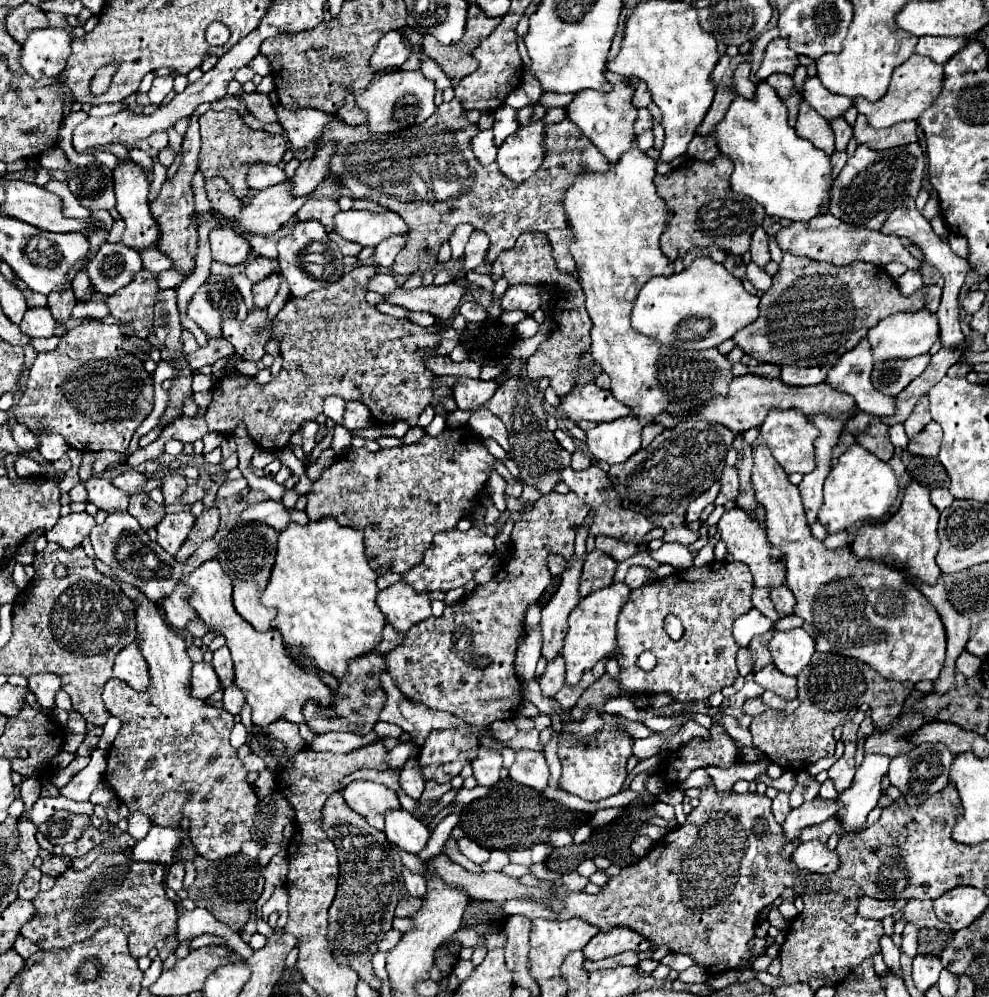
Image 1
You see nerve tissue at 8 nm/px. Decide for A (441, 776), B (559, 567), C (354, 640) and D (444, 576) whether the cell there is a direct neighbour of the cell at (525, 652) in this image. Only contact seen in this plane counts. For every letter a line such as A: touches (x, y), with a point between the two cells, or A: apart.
A: touches (515, 657)
B: apart
C: apart
D: apart

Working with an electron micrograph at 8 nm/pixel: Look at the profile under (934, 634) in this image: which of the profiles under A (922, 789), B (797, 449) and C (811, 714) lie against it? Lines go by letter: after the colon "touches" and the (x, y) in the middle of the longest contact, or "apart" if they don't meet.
A: apart
B: touches (773, 457)
C: touches (866, 664)

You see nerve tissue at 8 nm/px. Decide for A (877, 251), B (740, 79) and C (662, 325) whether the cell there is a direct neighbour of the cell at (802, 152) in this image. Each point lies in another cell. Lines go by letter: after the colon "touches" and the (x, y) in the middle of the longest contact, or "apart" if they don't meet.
A: touches (806, 221)
B: touches (746, 96)
C: apart

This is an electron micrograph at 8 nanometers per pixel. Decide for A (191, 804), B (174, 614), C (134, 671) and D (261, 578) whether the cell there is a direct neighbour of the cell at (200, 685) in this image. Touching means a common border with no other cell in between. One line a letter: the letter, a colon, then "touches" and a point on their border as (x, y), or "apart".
A: touches (190, 688)
B: apart
C: apart
D: apart

